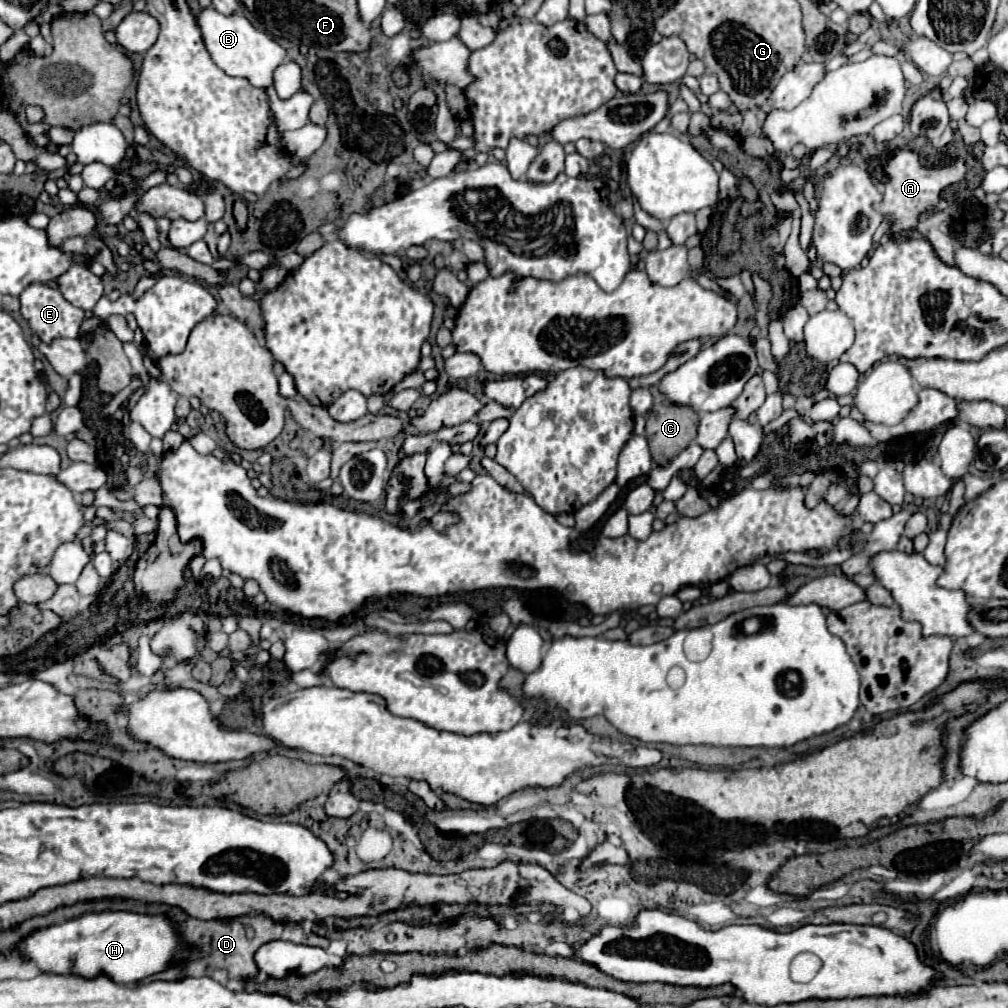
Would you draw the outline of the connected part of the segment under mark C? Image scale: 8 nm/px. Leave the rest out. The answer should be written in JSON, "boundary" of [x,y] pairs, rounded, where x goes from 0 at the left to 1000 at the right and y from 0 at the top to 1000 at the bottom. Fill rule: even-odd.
{"boundary":[[[655,400],[643,408],[641,436],[647,455],[655,461],[665,457],[671,449],[688,438],[694,414],[687,404],[673,400]]]}

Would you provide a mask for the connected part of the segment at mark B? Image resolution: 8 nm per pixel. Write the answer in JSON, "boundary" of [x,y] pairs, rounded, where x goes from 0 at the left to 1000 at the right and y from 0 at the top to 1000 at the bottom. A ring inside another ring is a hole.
{"boundary":[[[204,7],[196,15],[200,37],[210,55],[210,61],[230,76],[244,76],[254,86],[268,86],[272,68],[284,59],[284,51],[264,33],[256,31],[242,15],[220,15],[212,7]]]}

